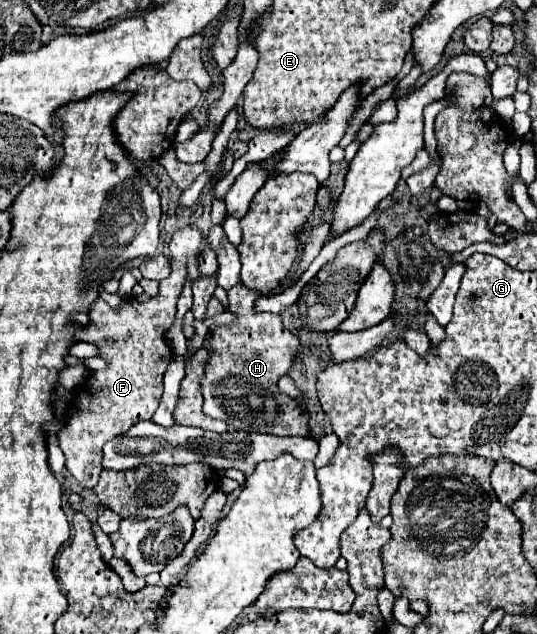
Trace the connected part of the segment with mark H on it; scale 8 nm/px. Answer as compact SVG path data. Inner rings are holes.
M321 222L313 228L311 240L313 244L303 246L303 256L299 266L295 268L293 276L285 280L279 288L271 292L257 292L241 282L227 290L229 298L229 312L235 314L235 322L227 326L211 326L209 334L205 336L205 350L211 354L211 358L205 364L205 374L201 378L201 394L203 394L203 412L211 418L223 420L233 430L243 432L261 432L261 434L273 434L273 436L303 436L303 438L317 438L317 434L309 428L309 414L303 410L303 406L289 406L289 396L277 390L277 382L283 374L289 372L293 366L293 358L299 354L301 344L295 334L283 328L281 316L271 312L255 312L253 304L261 296L273 296L283 290L287 290L293 282L301 278L301 274L309 268L309 264L315 260L315 256L321 252L325 238L329 236L327 222Z

